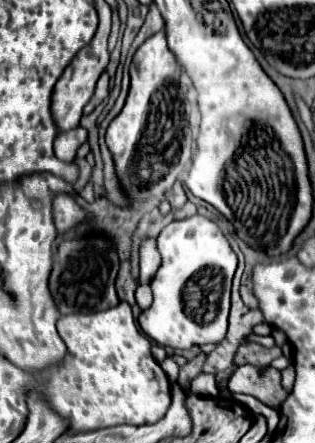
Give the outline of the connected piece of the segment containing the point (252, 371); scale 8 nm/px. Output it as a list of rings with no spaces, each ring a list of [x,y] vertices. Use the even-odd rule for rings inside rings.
[[[240,366],[234,372],[234,376],[230,378],[228,390],[252,394],[270,408],[278,408],[288,396],[288,390],[282,388],[282,380],[280,380],[278,370],[268,368],[262,372],[256,366]]]

